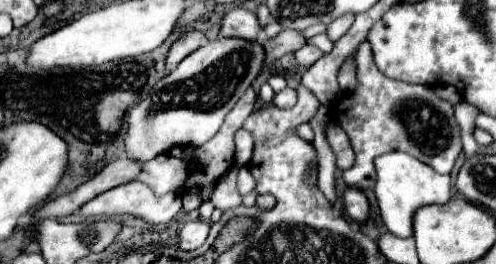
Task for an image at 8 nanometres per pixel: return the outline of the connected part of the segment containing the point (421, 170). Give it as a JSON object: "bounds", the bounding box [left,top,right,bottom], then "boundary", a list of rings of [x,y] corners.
{"bounds":[375,151,451,237],"boundary":[[[391,151],[383,153],[375,159],[375,169],[377,169],[377,181],[375,181],[375,197],[379,203],[379,211],[383,217],[385,227],[389,233],[397,237],[411,237],[413,235],[413,213],[415,209],[431,203],[447,203],[451,197],[451,185],[449,185],[449,175],[441,175],[429,165],[421,163],[419,159],[401,153],[401,151]]]}

